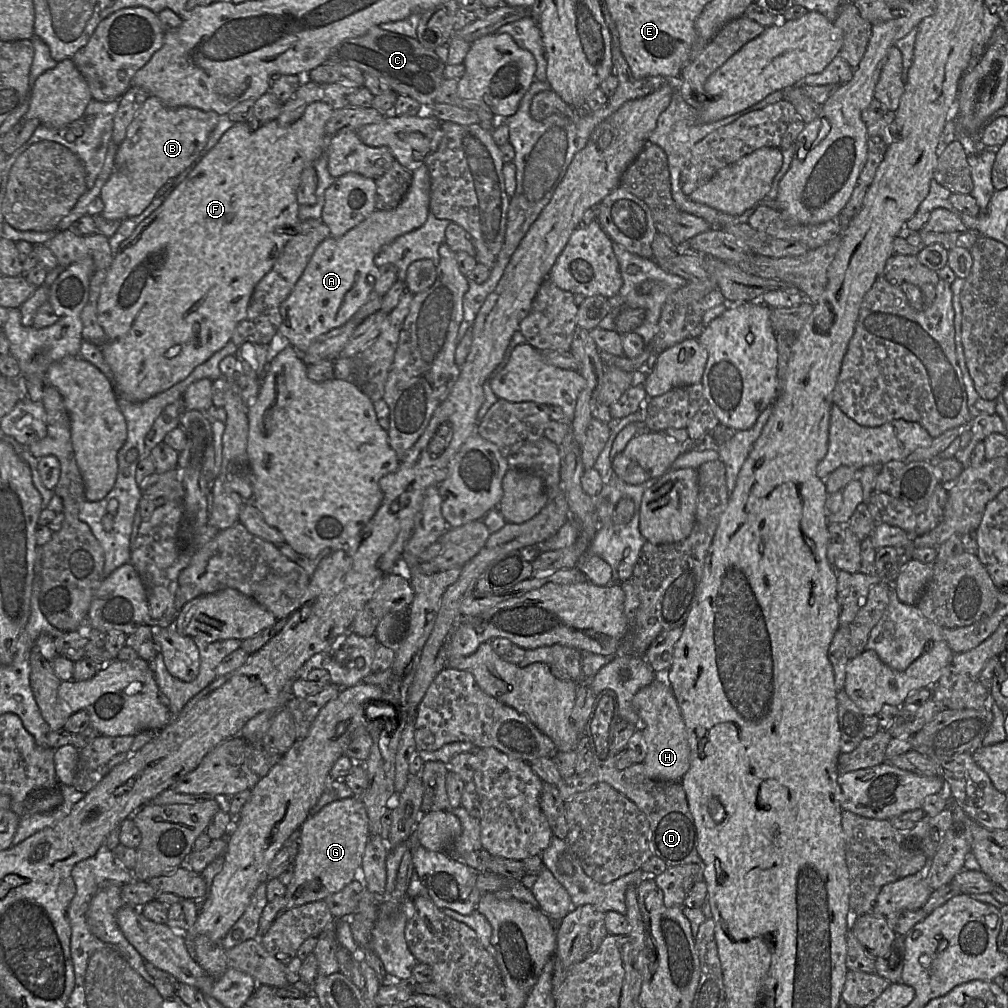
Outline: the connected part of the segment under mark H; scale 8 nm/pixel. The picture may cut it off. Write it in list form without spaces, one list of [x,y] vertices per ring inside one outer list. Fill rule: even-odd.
[[[655,678],[638,690],[632,699],[632,706],[641,719],[638,729],[642,731],[647,750],[642,762],[645,774],[655,780],[681,781],[690,768],[690,748],[684,719],[670,685]]]

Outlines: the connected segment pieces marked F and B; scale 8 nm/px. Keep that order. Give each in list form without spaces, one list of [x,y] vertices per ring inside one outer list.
[[[318,100],[306,107],[300,119],[287,126],[280,125],[277,119],[262,125],[254,119],[249,122],[234,123],[163,204],[121,243],[102,284],[98,300],[98,322],[107,336],[101,352],[112,370],[113,385],[118,397],[132,402],[142,402],[168,390],[184,380],[198,365],[207,361],[231,340],[235,328],[247,316],[249,302],[256,285],[272,269],[300,222],[298,217],[300,205],[296,196],[299,180],[305,168],[313,165],[325,151],[327,154],[328,137],[325,133],[325,125],[333,111],[329,104]]]
[[[150,95],[127,128],[126,136],[115,155],[115,171],[103,186],[100,198],[104,203],[101,213],[109,221],[123,221],[140,215],[153,201],[161,187],[188,168],[206,146],[208,138],[219,122],[214,111],[203,111],[192,107],[167,107]]]

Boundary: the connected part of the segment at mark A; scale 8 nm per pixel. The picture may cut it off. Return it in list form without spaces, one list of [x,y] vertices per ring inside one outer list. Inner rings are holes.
[[[423,163],[412,171],[410,187],[395,209],[376,209],[342,237],[330,236],[316,247],[292,292],[280,305],[282,322],[278,331],[285,342],[304,353],[317,337],[341,327],[354,317],[374,290],[367,277],[378,279],[380,276],[374,263],[376,255],[396,238],[422,227],[426,222],[430,187],[429,171]]]

